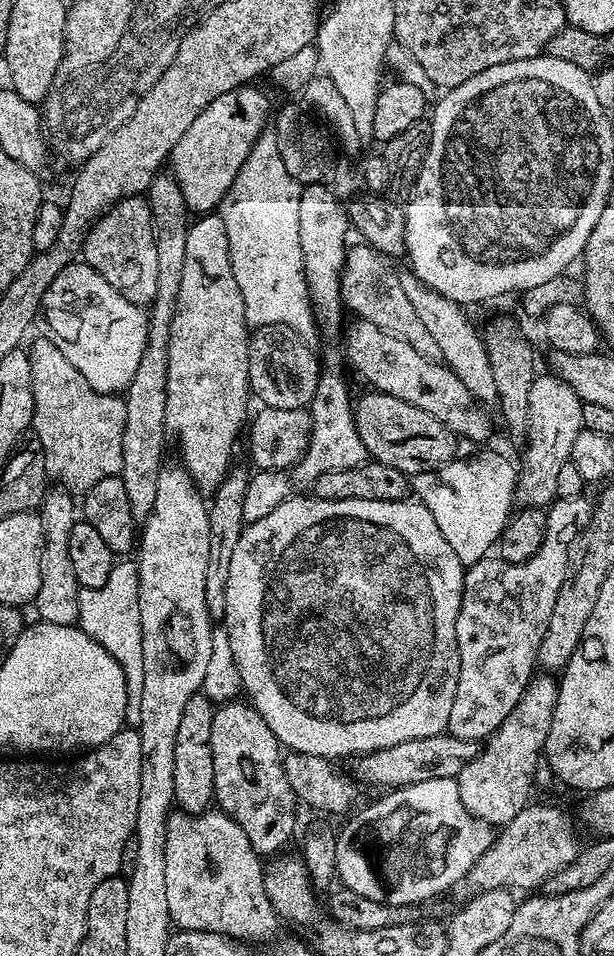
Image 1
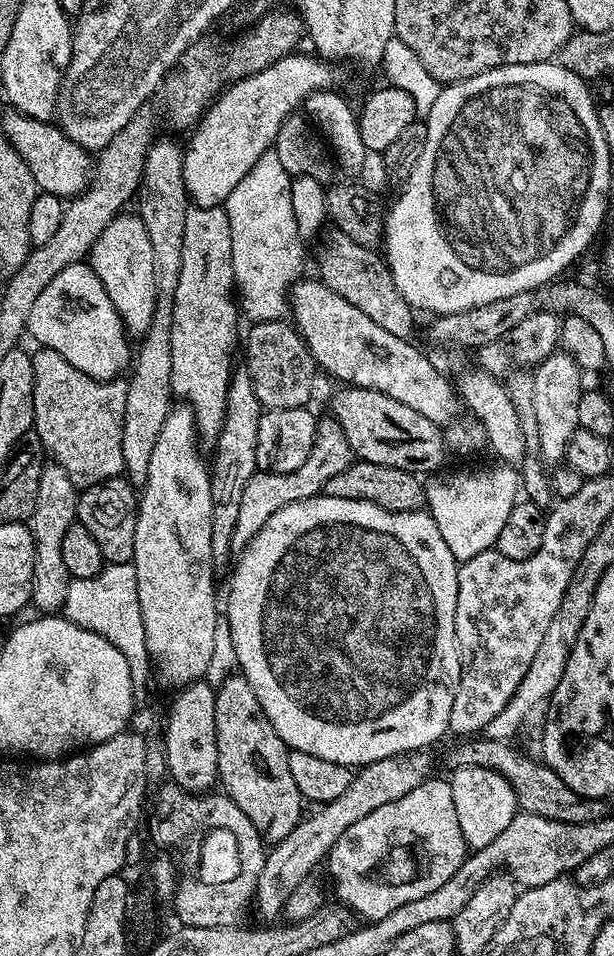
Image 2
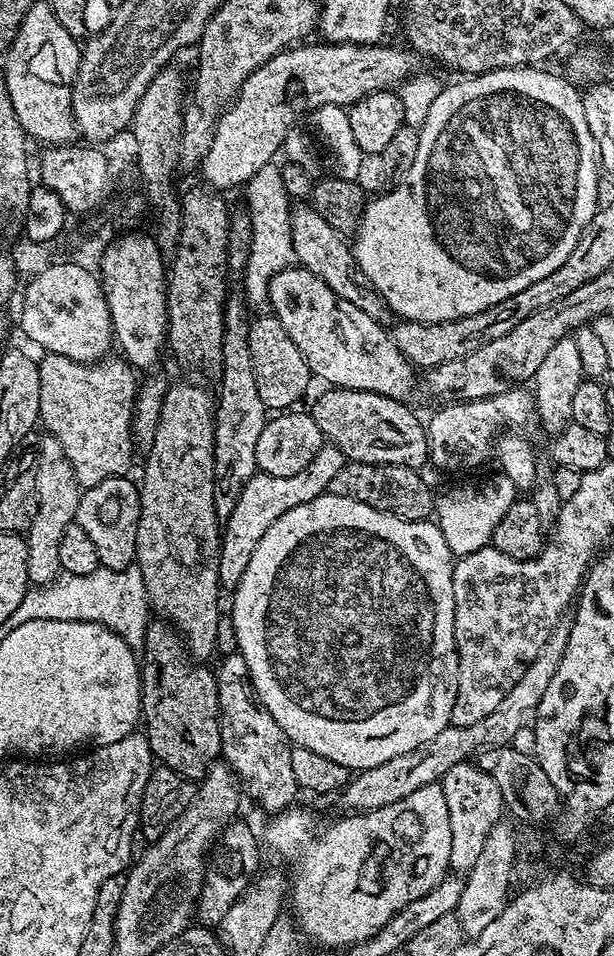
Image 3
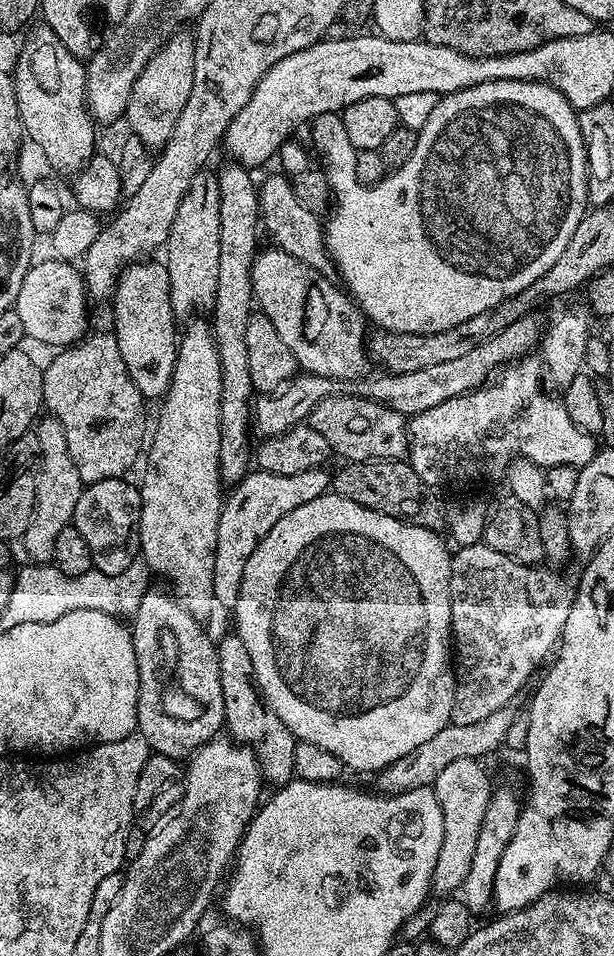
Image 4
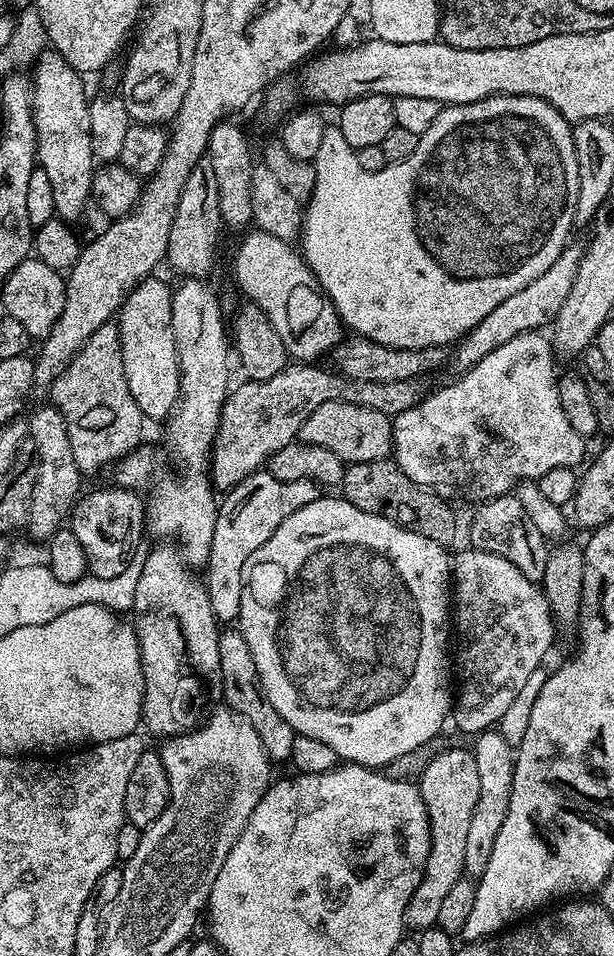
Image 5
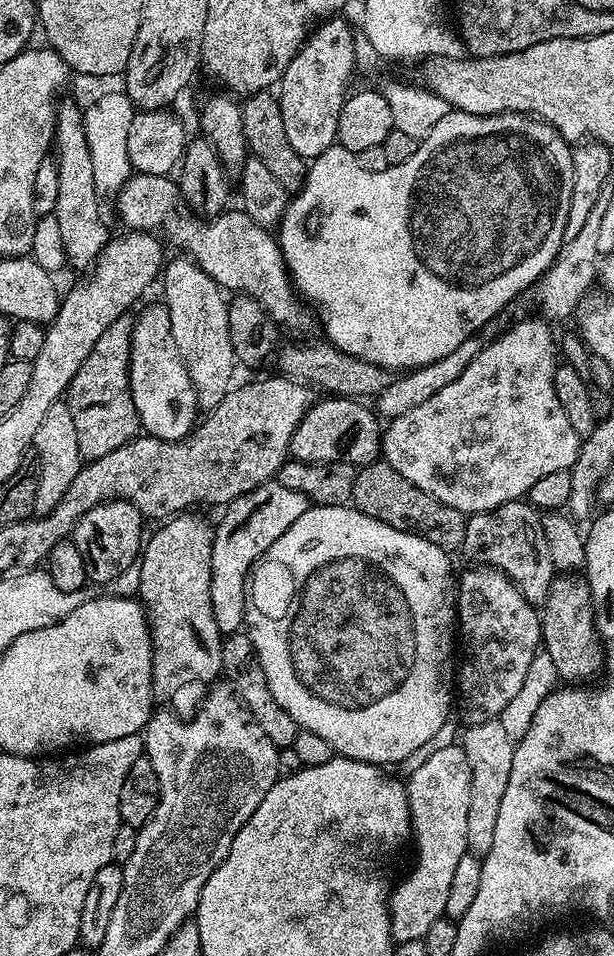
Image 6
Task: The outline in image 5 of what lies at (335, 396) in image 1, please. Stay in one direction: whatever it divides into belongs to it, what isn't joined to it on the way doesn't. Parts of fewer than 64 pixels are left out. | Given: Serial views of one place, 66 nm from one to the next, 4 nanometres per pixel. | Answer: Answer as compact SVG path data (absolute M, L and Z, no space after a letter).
M266 470L250 473L244 481L227 489L228 496L219 501L214 522L214 538L210 544L210 558L202 579L204 588L210 598L210 610L214 610L217 621L239 621L242 606L242 590L244 589L244 570L250 562L250 554L294 514L302 506L320 499L321 485L313 480L298 482L282 482L282 478L274 478Z

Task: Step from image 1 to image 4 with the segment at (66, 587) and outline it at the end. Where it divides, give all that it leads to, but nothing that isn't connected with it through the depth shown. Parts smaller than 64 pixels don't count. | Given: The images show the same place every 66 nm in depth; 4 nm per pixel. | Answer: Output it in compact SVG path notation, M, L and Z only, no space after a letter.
M44 414L37 419L34 425L34 436L36 432L36 445L34 445L35 451L38 453L38 463L40 466L40 473L36 479L36 501L34 502L34 514L30 514L30 526L26 526L26 534L22 537L22 545L24 544L24 552L29 556L31 563L36 566L44 566L49 562L54 561L54 545L58 542L58 533L63 530L63 528L69 527L72 523L72 515L74 514L74 506L78 506L78 498L80 497L80 492L86 485L78 478L78 466L74 466L74 458L70 458L70 450L66 446L66 430L62 426L62 422L58 422L58 418Z

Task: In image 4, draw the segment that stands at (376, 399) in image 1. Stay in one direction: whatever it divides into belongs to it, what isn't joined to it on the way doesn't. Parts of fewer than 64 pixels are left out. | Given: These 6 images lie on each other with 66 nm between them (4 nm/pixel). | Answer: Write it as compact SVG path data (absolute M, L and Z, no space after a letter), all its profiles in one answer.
M333 395L326 397L325 400L318 402L314 406L310 423L326 442L330 442L333 453L337 457L345 456L343 459L348 462L358 460L398 460L407 453L408 450L408 420L402 413L388 408L378 401L368 400L366 397Z

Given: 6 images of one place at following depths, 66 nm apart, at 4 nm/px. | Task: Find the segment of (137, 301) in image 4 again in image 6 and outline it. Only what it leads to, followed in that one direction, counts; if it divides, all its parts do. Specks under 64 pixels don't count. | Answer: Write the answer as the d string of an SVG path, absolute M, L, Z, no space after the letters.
M156 302L144 308L137 315L132 328L130 342L130 366L128 367L130 394L134 398L134 410L140 419L141 429L149 436L157 436L160 440L183 441L192 435L197 423L198 405L194 382L190 382L190 374L178 354L178 346L174 346L174 334L170 330L170 310L163 303Z

